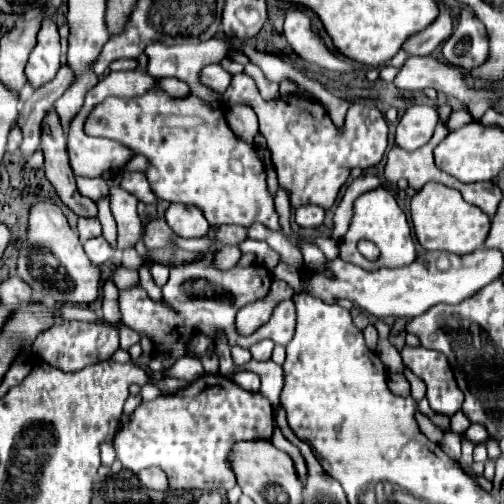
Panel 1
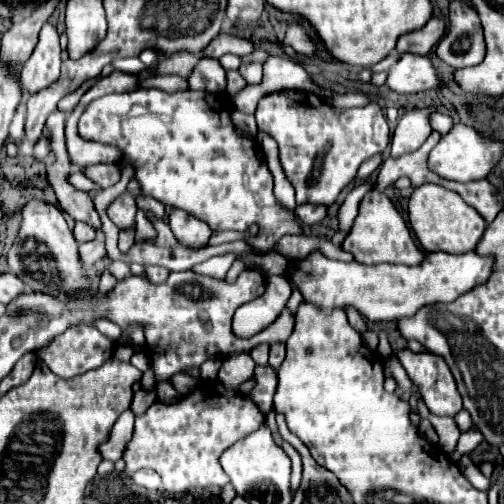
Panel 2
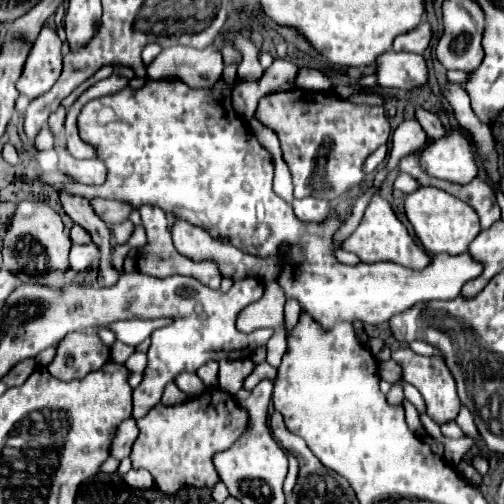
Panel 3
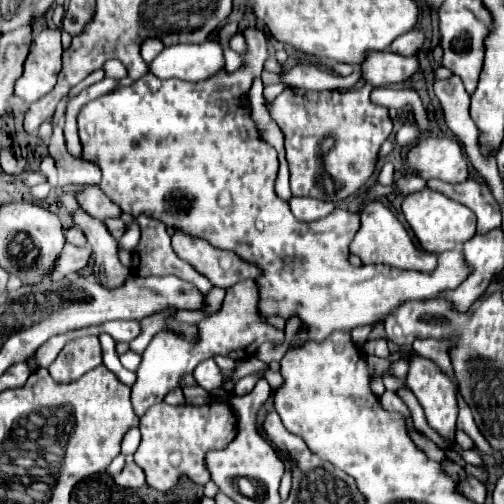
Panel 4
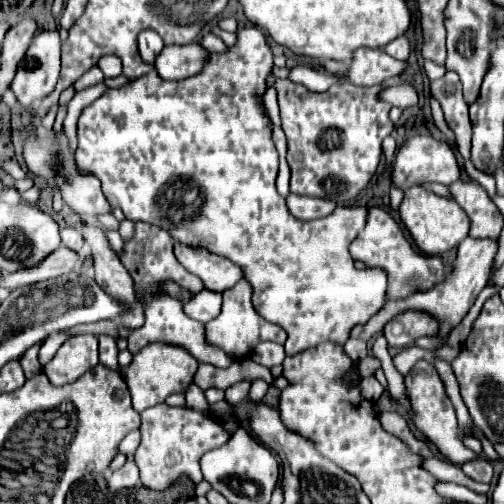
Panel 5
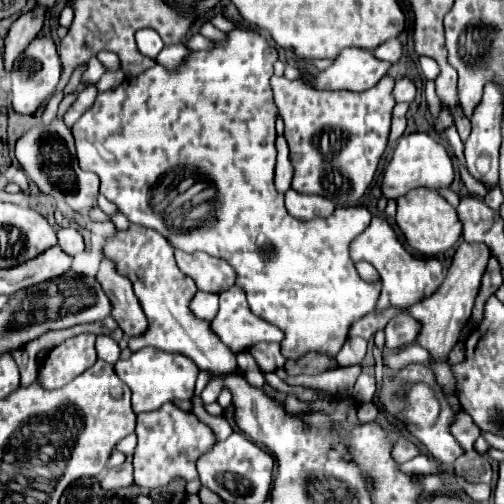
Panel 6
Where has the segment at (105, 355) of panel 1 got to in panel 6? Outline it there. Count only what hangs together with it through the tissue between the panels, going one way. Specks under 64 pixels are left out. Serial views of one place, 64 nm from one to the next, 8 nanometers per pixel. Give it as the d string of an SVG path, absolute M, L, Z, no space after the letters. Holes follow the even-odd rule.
M78 334L52 348L40 362L40 372L36 378L36 382L40 382L40 388L62 388L76 376L80 376L86 368L90 368L96 362L94 340L94 334Z

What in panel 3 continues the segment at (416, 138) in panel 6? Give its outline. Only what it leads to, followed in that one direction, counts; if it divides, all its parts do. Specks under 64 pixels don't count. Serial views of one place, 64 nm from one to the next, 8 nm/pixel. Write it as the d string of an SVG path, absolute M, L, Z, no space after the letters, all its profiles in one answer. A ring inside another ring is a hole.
M452 130L432 144L426 144L418 156L426 174L440 180L468 184L480 172L472 142L460 130Z

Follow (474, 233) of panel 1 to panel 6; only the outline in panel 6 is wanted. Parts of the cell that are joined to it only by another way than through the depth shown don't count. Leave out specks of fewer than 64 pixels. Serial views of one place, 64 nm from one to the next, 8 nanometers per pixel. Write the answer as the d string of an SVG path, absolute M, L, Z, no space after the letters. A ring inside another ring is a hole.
M428 188L410 190L406 196L398 198L396 224L406 244L424 256L436 256L440 252L446 252L462 236L462 224L458 222L456 208L450 206L446 198L442 198L436 190L428 190Z

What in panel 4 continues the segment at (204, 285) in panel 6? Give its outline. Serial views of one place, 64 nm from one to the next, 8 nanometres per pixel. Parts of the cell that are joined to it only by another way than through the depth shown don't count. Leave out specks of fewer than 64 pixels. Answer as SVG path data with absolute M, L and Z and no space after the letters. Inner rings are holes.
M174 232L172 236L174 252L200 274L204 274L212 286L228 288L240 280L256 278L260 272L256 266L240 260L234 252L216 250L202 238L194 238L182 232Z

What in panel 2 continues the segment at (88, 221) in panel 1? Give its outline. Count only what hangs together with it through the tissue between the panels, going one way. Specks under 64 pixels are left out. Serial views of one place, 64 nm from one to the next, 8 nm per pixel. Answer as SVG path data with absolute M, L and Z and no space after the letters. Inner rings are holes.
M76 222L74 226L74 238L78 242L88 242L88 240L94 240L96 238L96 230L84 222Z

